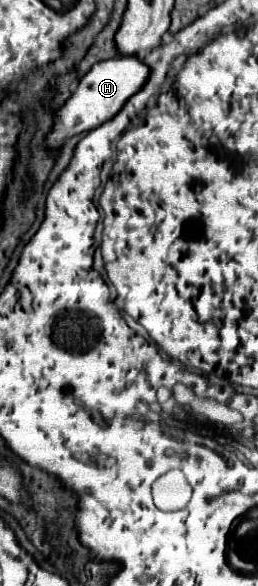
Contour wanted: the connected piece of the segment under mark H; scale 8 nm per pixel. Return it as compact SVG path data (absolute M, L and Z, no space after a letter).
M112 57L106 61L98 61L92 65L92 69L80 79L76 91L70 95L70 99L64 103L64 107L56 113L52 131L44 139L46 149L58 149L66 139L72 135L90 131L104 121L112 119L120 107L132 97L148 79L148 67L140 63L136 57Z

